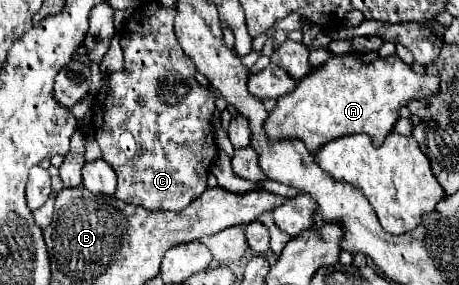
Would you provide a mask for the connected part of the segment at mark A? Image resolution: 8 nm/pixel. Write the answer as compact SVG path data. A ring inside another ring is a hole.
M355 52L329 58L319 70L297 82L295 90L281 96L265 122L271 140L301 138L309 152L319 150L325 142L347 134L369 134L373 144L381 144L393 130L399 108L409 100L423 100L437 94L439 78L417 74L395 54L365 64Z

